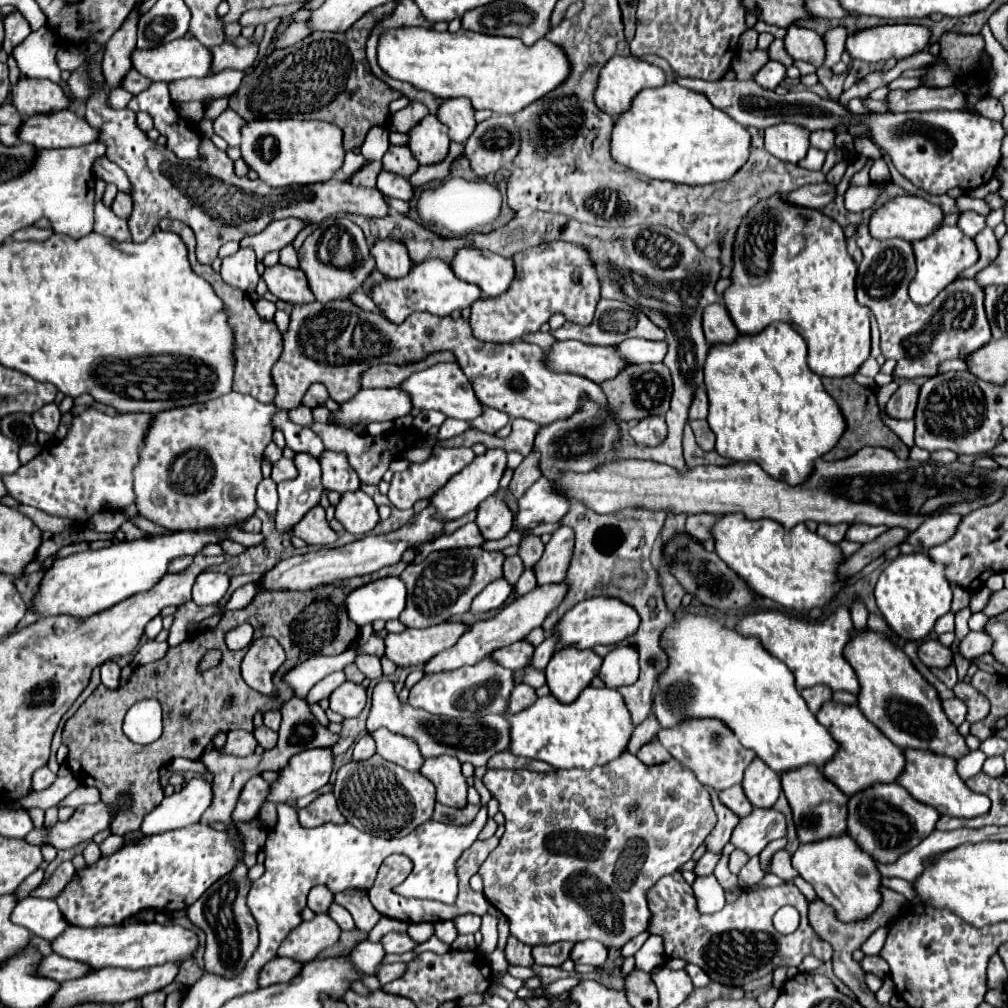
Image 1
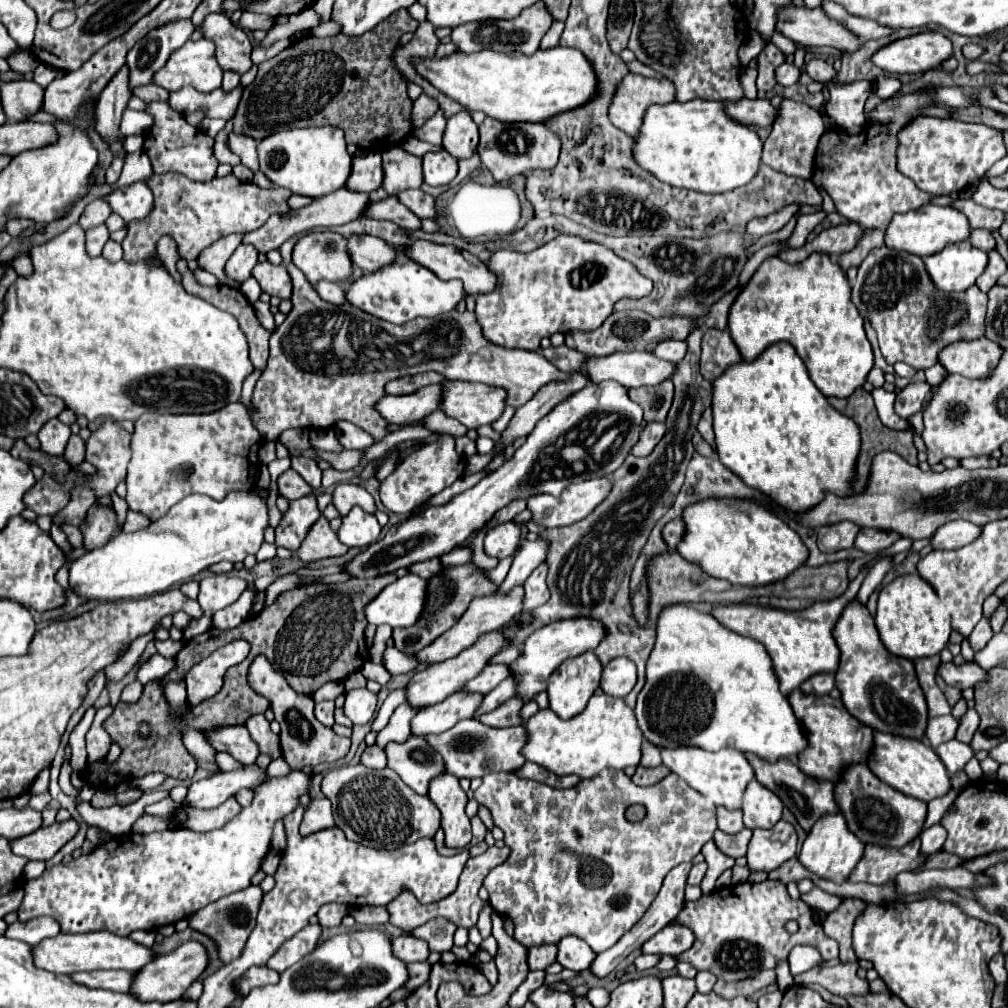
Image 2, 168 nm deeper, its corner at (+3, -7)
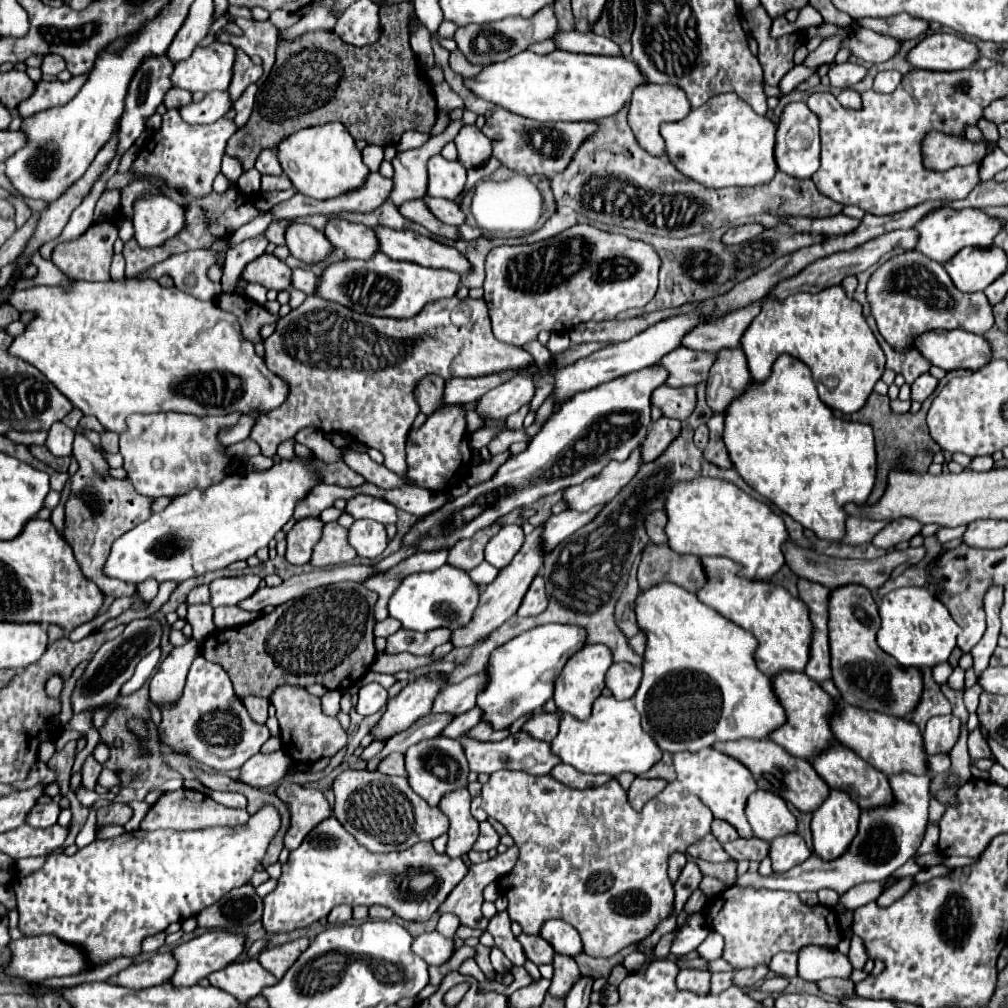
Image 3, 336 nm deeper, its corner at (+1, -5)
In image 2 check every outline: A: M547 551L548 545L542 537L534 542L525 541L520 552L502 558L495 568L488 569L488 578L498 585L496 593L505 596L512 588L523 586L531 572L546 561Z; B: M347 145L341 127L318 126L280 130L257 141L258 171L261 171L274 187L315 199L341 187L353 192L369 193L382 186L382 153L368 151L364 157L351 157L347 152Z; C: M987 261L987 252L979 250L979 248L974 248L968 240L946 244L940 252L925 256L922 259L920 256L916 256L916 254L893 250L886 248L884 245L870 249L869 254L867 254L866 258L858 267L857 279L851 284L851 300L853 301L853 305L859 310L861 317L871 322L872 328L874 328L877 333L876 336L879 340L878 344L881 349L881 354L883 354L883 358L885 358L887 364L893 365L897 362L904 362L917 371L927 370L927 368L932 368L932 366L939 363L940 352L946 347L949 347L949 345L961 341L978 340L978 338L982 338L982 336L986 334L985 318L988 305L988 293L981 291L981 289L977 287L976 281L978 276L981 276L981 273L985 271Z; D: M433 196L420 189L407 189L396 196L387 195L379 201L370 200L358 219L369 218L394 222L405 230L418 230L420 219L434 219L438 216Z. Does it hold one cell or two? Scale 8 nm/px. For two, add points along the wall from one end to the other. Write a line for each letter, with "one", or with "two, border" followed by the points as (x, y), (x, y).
A: two, border (513, 557), (506, 576), (499, 585)
B: two, border (352, 157), (349, 172), (344, 186)
C: two, border (922, 258), (929, 281), (938, 290), (949, 292), (963, 290), (971, 284), (975, 285)
D: two, border (396, 196), (408, 209), (419, 219)

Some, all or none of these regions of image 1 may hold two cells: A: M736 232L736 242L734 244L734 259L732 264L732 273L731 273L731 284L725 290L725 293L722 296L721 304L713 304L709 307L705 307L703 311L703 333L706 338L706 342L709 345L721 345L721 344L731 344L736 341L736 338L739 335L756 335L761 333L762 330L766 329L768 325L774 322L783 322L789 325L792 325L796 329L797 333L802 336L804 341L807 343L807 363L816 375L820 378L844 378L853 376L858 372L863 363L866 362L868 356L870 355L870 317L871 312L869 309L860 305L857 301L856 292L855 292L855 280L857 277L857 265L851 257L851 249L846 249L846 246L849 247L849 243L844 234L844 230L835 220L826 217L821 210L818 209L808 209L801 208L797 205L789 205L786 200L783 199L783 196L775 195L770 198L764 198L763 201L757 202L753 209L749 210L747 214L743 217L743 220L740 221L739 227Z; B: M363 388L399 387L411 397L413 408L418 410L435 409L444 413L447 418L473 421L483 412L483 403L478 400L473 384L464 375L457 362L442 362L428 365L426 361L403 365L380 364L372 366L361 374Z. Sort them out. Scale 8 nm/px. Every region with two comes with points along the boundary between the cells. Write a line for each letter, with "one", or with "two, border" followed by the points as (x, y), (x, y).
A: two, border (722, 303), (731, 319), (739, 334)
B: two, border (430, 366), (413, 372), (399, 386)

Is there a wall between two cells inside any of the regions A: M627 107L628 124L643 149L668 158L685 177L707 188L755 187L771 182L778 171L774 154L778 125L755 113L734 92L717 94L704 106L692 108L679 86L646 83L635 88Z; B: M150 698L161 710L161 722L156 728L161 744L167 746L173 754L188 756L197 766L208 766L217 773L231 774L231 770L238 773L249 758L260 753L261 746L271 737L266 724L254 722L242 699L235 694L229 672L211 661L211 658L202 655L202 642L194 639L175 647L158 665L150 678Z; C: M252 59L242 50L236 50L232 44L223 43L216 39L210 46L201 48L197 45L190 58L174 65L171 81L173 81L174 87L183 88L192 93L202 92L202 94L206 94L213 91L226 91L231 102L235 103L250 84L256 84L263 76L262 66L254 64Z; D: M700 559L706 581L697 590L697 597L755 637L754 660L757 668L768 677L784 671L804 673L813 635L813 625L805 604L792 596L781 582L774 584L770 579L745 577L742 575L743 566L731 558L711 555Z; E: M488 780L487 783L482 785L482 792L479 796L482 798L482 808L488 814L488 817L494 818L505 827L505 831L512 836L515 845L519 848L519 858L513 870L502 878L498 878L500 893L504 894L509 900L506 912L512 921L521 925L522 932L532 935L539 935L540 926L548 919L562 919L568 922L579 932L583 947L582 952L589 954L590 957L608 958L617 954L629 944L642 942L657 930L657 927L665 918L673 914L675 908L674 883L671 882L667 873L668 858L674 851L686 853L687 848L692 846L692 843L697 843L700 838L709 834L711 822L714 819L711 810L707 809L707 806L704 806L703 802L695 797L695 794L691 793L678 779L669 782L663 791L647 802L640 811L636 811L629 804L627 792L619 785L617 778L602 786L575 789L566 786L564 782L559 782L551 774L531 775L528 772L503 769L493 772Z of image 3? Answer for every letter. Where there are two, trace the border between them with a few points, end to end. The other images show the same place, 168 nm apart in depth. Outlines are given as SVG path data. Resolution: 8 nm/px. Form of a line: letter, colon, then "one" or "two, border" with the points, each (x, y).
A: two, border (692, 108), (681, 119), (665, 121), (659, 127), (667, 157)
B: two, border (201, 653), (190, 664), (182, 691), (171, 701), (162, 702), (159, 705)
C: two, border (237, 50), (233, 64), (233, 74), (226, 90)
D: one
E: one

